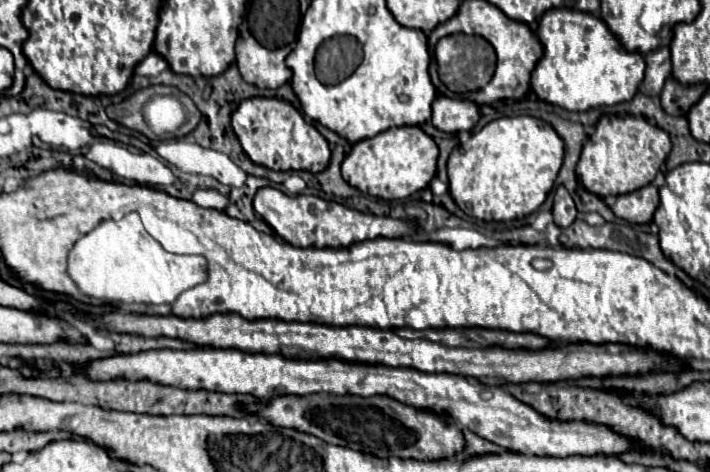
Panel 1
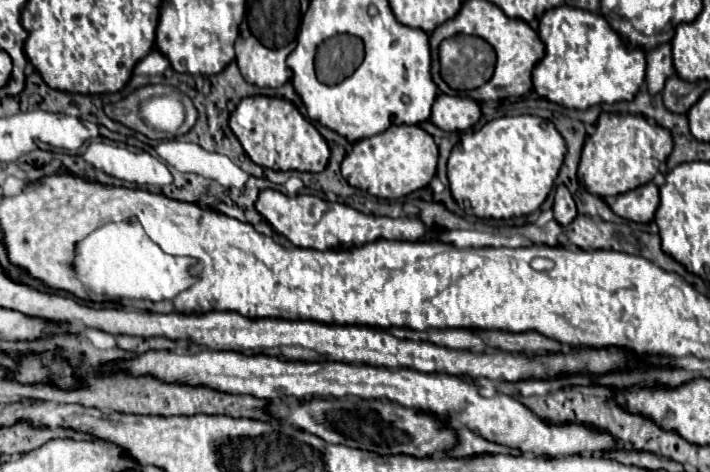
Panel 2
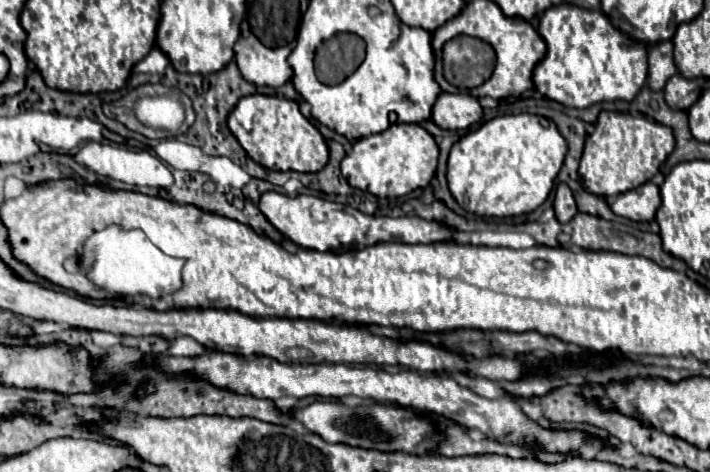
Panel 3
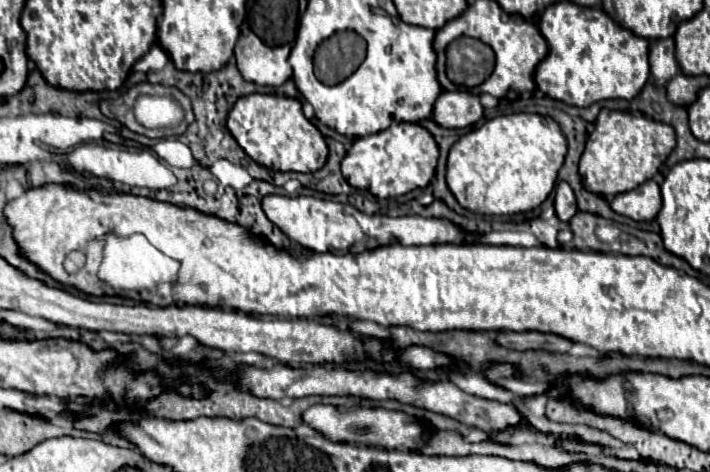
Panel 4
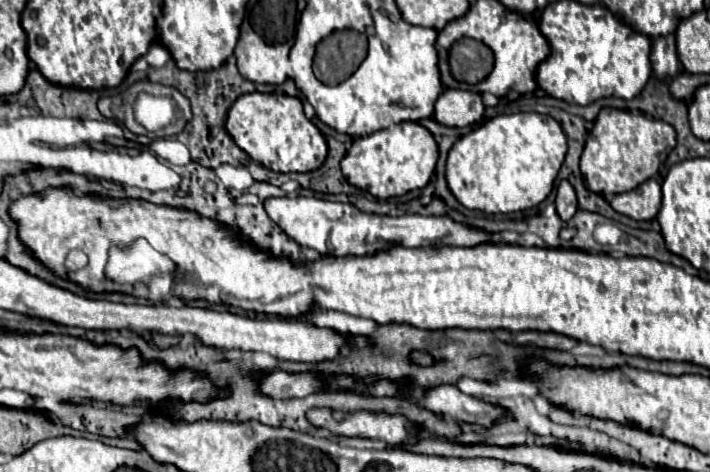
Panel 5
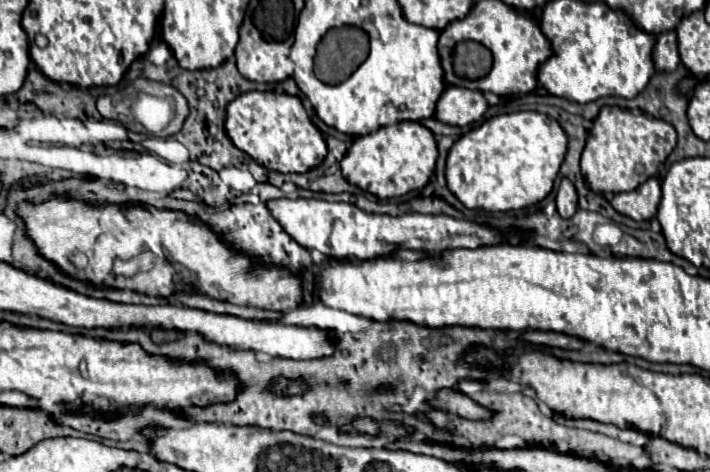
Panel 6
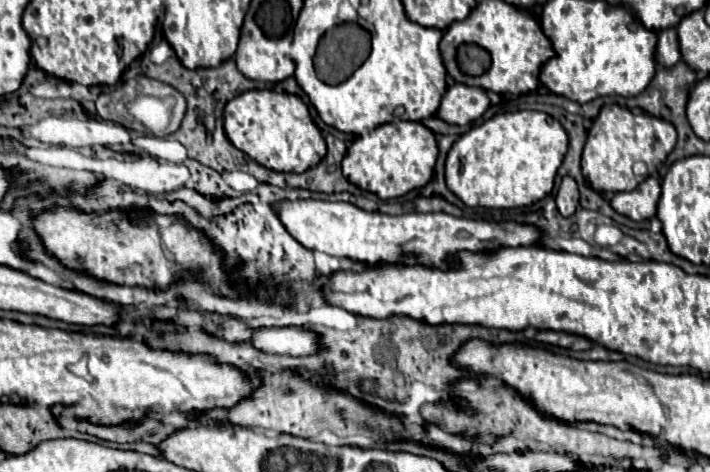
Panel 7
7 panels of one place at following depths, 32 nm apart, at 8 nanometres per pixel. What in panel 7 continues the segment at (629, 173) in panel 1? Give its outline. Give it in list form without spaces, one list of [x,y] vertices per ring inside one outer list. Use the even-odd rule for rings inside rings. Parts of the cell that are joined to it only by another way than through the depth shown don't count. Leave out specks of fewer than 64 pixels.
[[[606,104],[602,106],[600,114],[592,122],[592,128],[588,130],[588,140],[582,152],[582,174],[588,180],[588,184],[602,194],[634,190],[646,178],[634,176],[632,172],[634,162],[636,160],[646,162],[648,174],[652,174],[656,166],[666,160],[674,146],[676,128],[670,122],[650,116],[646,112],[634,114],[632,110],[622,108],[618,104]]]

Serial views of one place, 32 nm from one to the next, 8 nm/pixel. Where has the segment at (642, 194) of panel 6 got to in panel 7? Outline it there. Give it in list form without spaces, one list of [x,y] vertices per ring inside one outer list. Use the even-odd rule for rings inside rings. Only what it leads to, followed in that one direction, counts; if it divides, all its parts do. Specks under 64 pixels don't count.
[[[648,176],[638,188],[630,192],[616,192],[610,204],[618,214],[624,214],[632,220],[644,220],[656,214],[658,198],[660,198],[660,182],[658,178]]]

